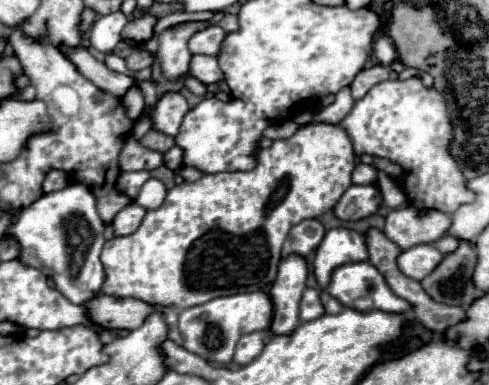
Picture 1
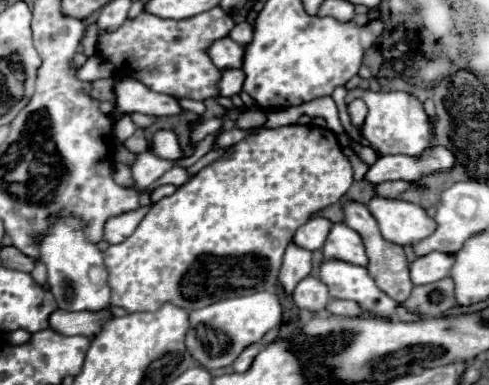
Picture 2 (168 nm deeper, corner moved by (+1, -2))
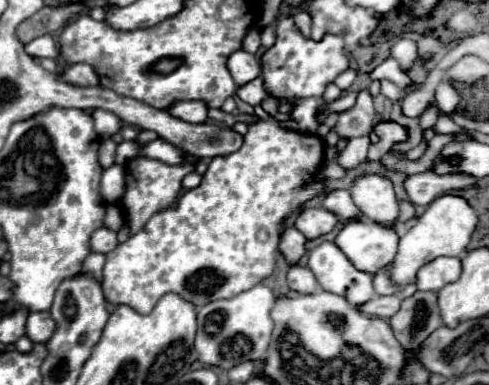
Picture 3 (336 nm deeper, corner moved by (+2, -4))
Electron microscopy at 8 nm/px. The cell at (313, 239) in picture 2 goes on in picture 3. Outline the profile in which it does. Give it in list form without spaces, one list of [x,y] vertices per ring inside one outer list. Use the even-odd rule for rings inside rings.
[[[314,207],[314,209],[302,209],[296,215],[294,225],[298,231],[304,233],[306,239],[316,239],[330,233],[336,223],[338,223],[338,217],[334,213],[330,213],[324,207]]]

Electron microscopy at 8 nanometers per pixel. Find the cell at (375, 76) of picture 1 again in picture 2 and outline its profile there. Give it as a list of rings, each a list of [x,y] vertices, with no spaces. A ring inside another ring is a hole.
[[[361,99],[351,101],[351,103],[349,103],[349,115],[351,115],[353,125],[357,125],[357,127],[359,127],[359,125],[363,123],[365,115],[367,115],[367,105],[365,105]]]

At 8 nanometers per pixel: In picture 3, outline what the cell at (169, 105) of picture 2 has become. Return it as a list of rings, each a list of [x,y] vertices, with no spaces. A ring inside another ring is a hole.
[[[180,101],[168,109],[170,115],[188,121],[188,123],[206,123],[208,121],[208,105],[204,101]]]

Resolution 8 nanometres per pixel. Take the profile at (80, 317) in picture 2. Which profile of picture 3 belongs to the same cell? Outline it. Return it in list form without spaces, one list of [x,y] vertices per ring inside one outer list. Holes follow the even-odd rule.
[[[30,313],[26,319],[26,337],[32,343],[46,343],[54,333],[54,321],[50,313]]]

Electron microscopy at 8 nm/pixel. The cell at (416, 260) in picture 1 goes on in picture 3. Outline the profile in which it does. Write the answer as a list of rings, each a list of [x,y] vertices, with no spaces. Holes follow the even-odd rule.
[[[438,257],[418,271],[418,291],[440,291],[444,285],[456,281],[462,273],[458,257]]]

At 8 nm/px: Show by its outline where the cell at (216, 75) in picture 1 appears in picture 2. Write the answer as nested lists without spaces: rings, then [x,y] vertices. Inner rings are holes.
[[[221,69],[221,79],[219,79],[219,93],[223,97],[231,97],[231,95],[237,95],[241,91],[241,85],[243,85],[243,71],[241,69],[227,69],[223,71]]]

